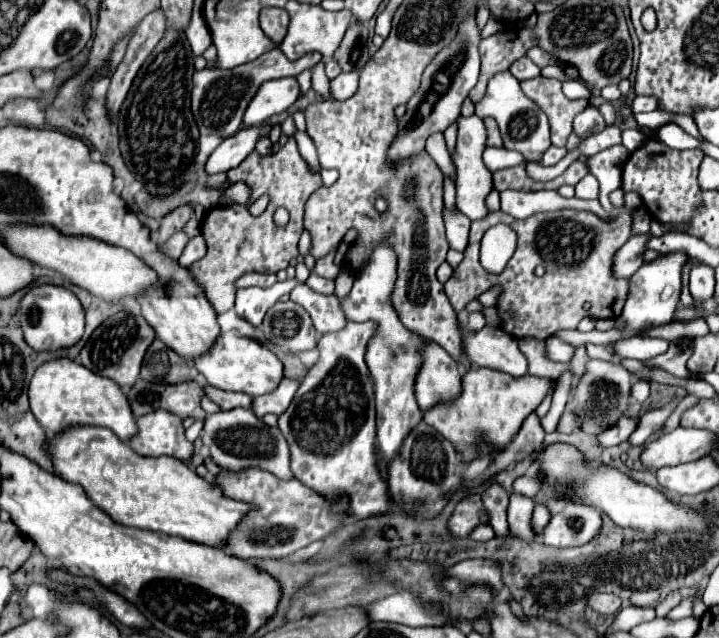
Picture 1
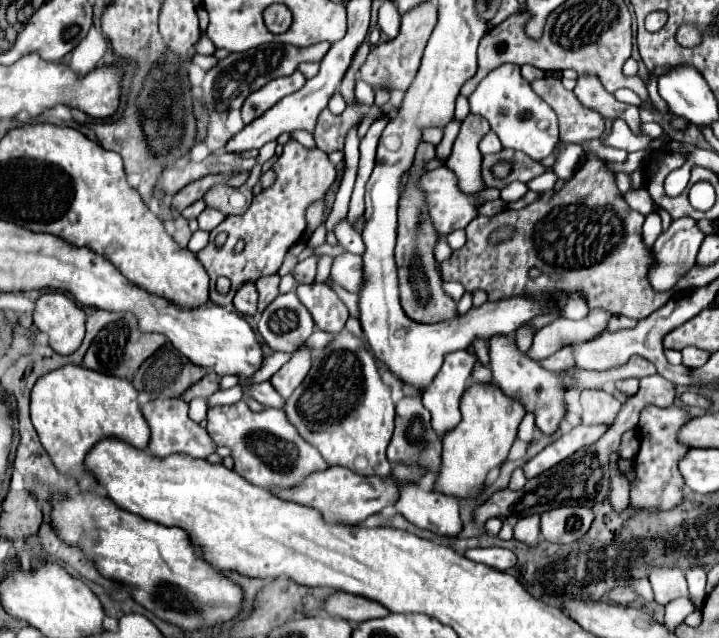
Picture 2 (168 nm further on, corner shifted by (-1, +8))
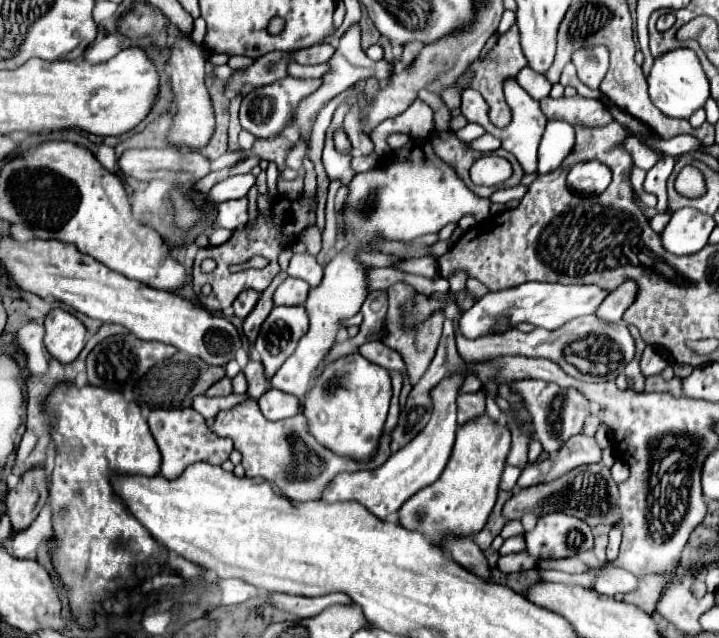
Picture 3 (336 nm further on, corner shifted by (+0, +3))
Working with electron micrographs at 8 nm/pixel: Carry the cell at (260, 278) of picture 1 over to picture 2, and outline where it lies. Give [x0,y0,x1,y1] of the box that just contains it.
[256,274,280,314]

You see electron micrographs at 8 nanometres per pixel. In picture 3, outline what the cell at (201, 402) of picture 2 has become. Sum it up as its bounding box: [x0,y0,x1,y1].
[193,395,245,421]

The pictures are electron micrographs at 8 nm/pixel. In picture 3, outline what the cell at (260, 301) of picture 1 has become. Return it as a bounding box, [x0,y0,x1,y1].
[233,289,259,319]

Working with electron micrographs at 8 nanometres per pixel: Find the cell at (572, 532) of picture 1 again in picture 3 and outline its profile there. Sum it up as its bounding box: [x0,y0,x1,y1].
[497,513,593,573]

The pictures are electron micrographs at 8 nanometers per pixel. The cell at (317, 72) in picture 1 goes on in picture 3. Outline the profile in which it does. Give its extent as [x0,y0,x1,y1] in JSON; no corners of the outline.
[333,129,351,153]

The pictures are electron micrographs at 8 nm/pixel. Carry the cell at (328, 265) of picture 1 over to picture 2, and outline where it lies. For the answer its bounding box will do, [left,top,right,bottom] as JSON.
[294,256,318,284]

